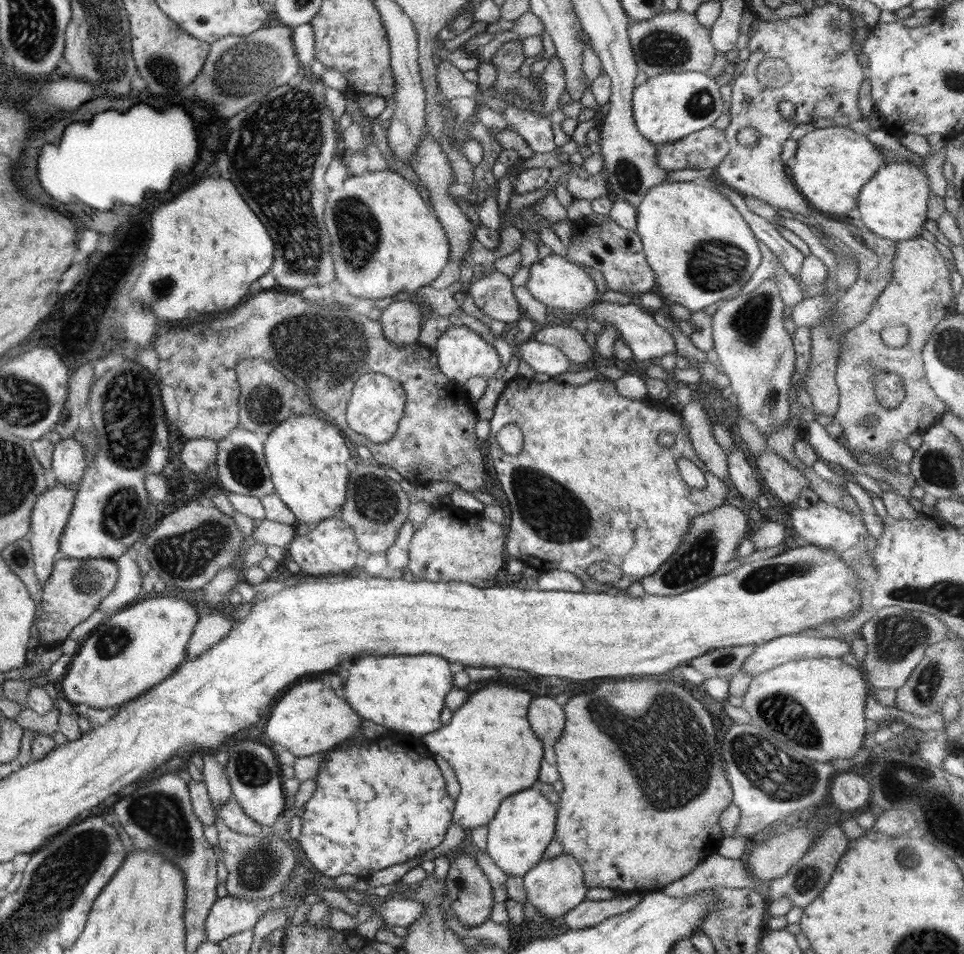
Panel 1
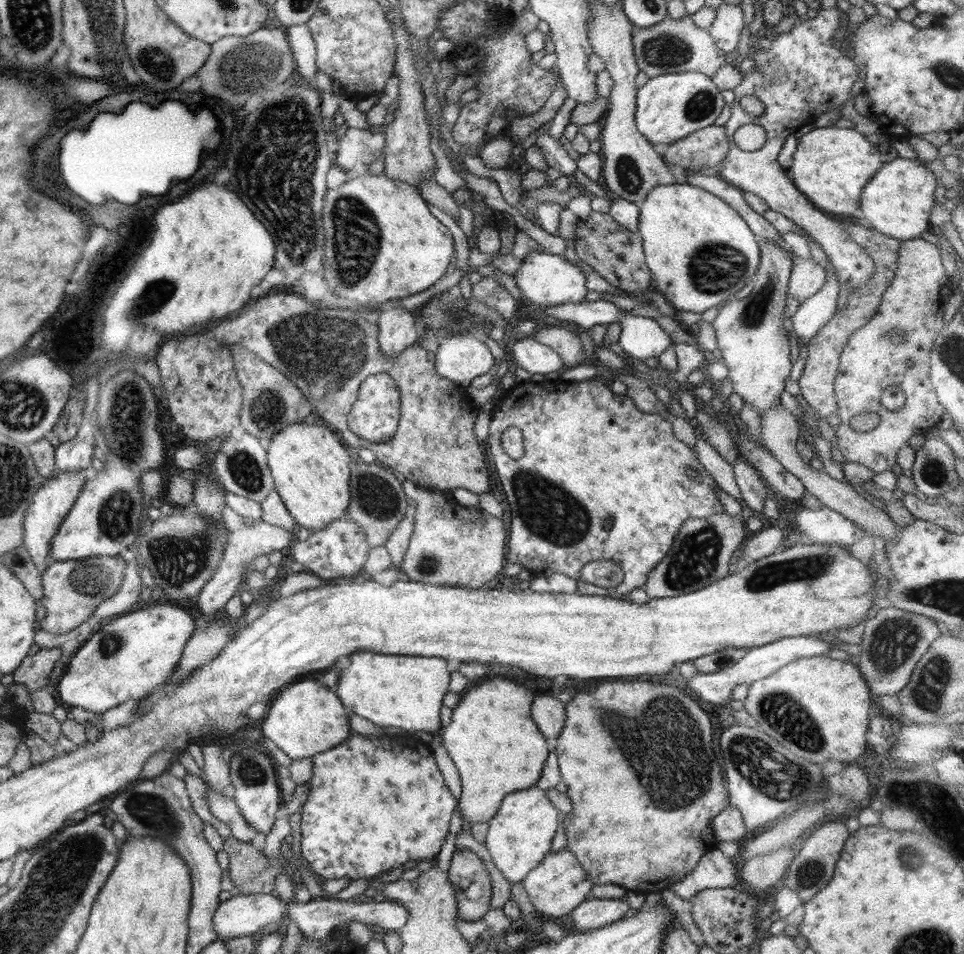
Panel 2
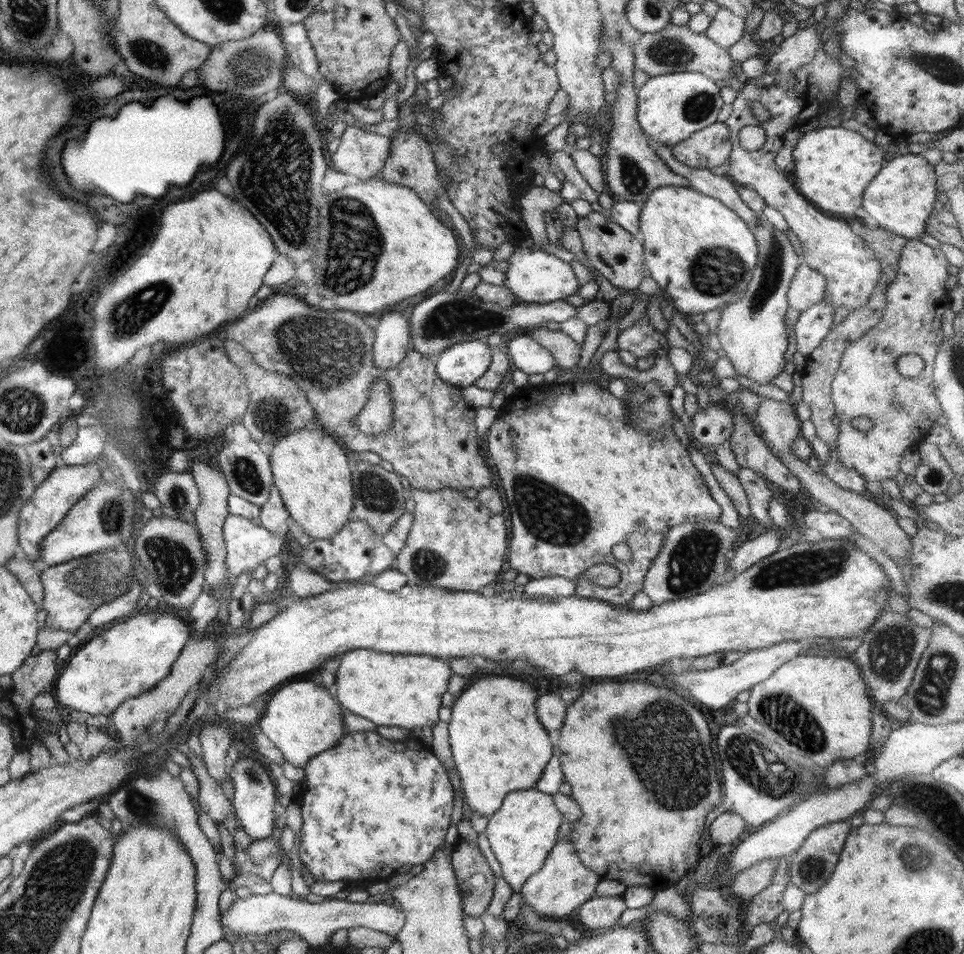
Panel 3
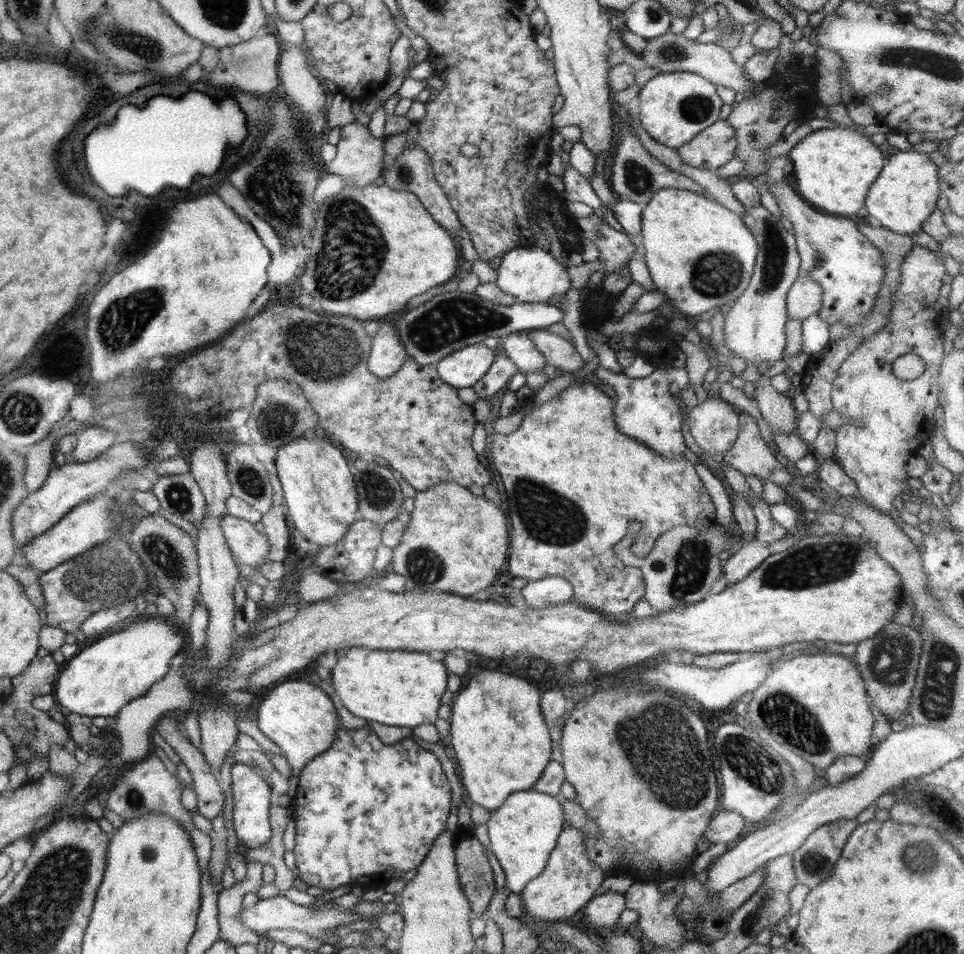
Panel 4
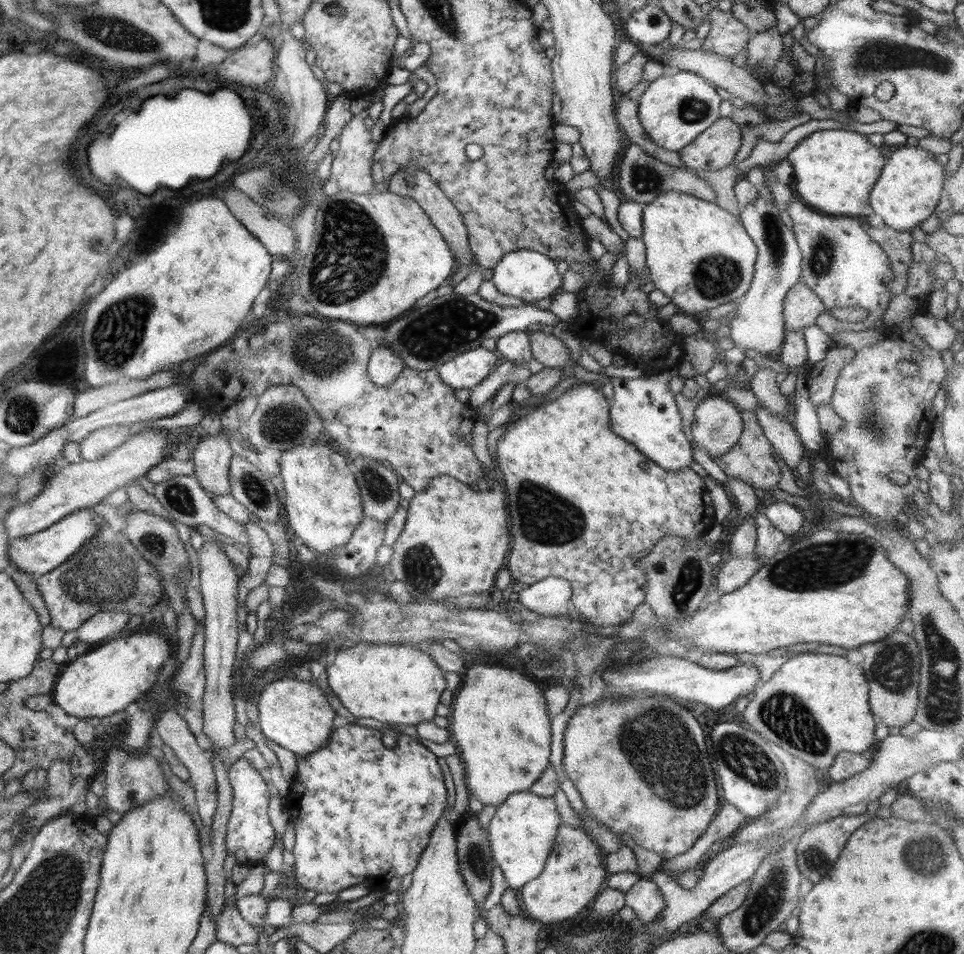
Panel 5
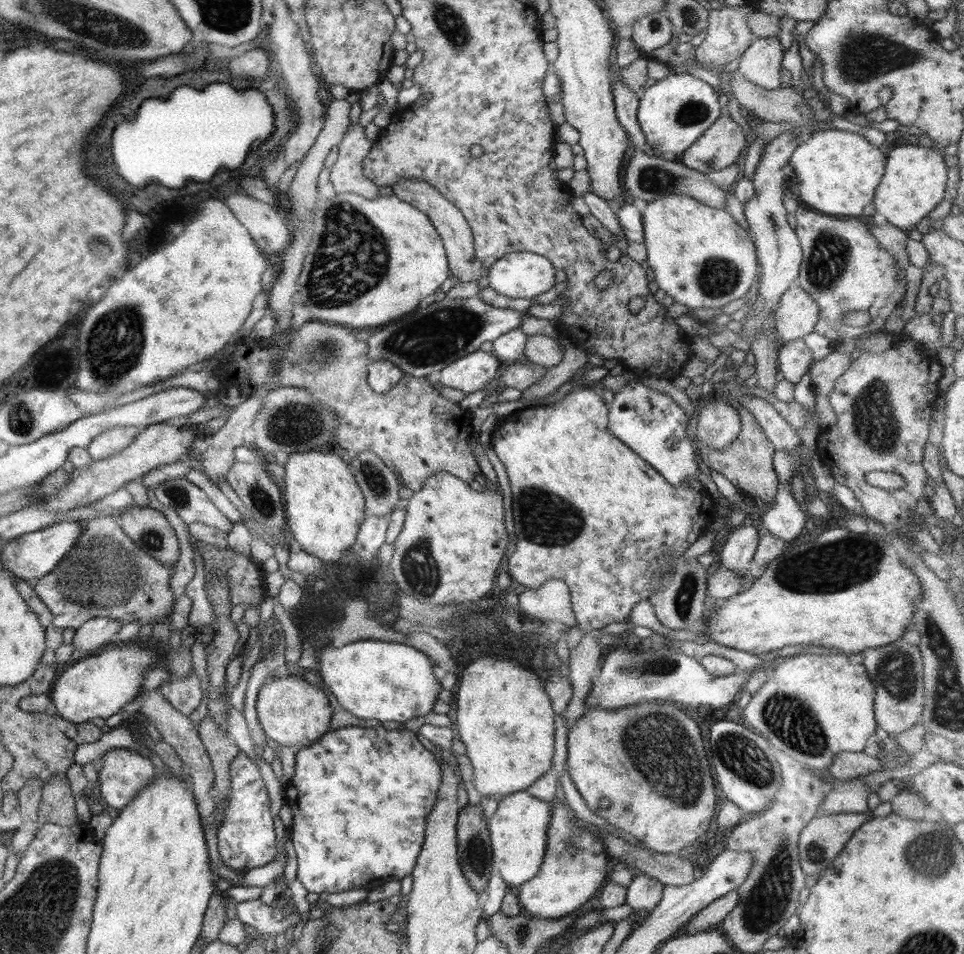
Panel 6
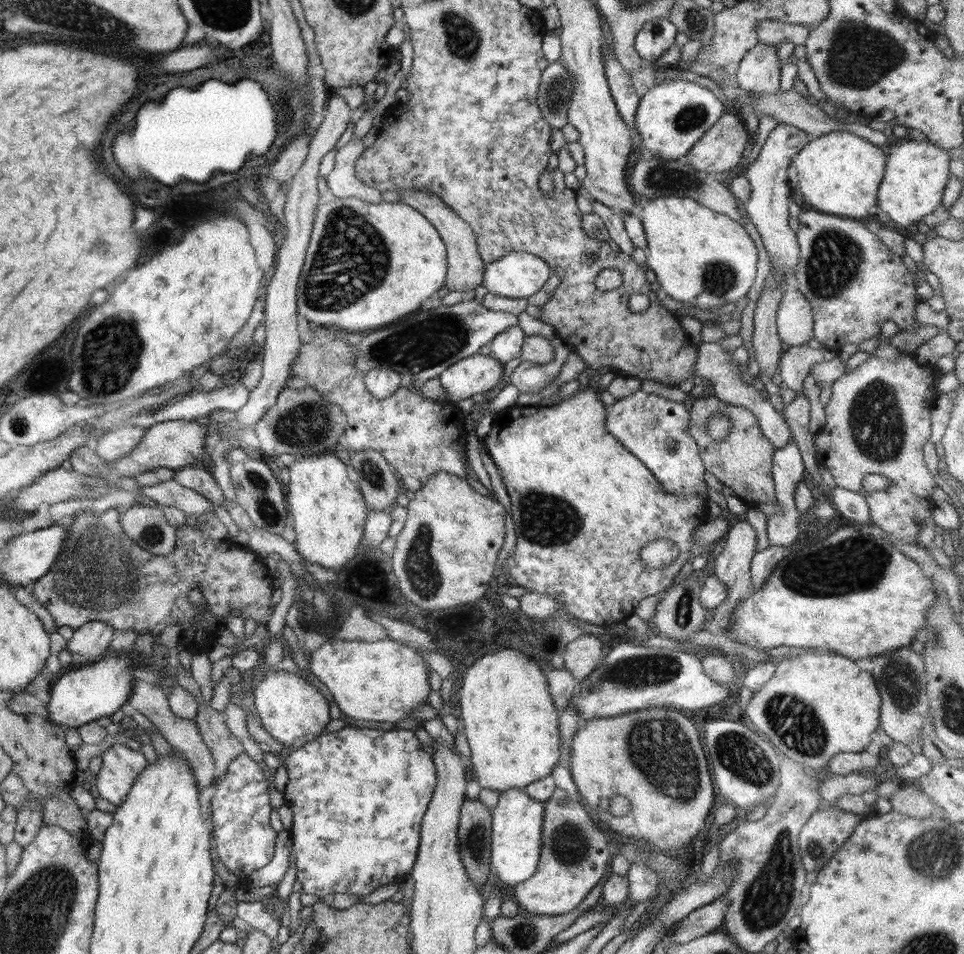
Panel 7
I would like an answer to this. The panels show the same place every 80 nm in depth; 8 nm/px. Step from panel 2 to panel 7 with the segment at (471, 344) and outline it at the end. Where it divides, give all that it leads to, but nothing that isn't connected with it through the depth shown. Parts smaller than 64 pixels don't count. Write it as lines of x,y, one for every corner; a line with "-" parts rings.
474,354
455,362
438,376
441,385
446,389
446,400
456,403
465,398
472,399
474,394
488,394
502,380
503,364
491,355

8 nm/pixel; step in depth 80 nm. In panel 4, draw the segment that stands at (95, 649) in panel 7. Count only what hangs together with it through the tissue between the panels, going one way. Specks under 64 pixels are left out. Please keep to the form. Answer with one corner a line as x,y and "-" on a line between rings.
132,600
110,609
97,610
80,625
80,631
88,638
100,639
116,630
122,622
126,622
126,618
132,617
137,612
136,604
138,602

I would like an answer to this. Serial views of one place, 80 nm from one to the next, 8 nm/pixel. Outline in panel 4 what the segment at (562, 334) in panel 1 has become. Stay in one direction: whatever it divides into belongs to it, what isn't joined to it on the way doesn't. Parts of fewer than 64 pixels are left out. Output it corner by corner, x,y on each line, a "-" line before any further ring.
532,329
528,337
542,353
547,365
562,369
565,373
576,373
584,368
585,362
570,339
562,338
544,329

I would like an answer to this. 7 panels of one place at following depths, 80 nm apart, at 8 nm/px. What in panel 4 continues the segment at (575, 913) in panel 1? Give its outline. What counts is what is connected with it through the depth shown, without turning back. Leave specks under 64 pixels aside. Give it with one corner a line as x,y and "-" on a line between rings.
607,892
595,894
585,905
584,914
594,926
611,927
620,919
621,912
626,908
623,893

